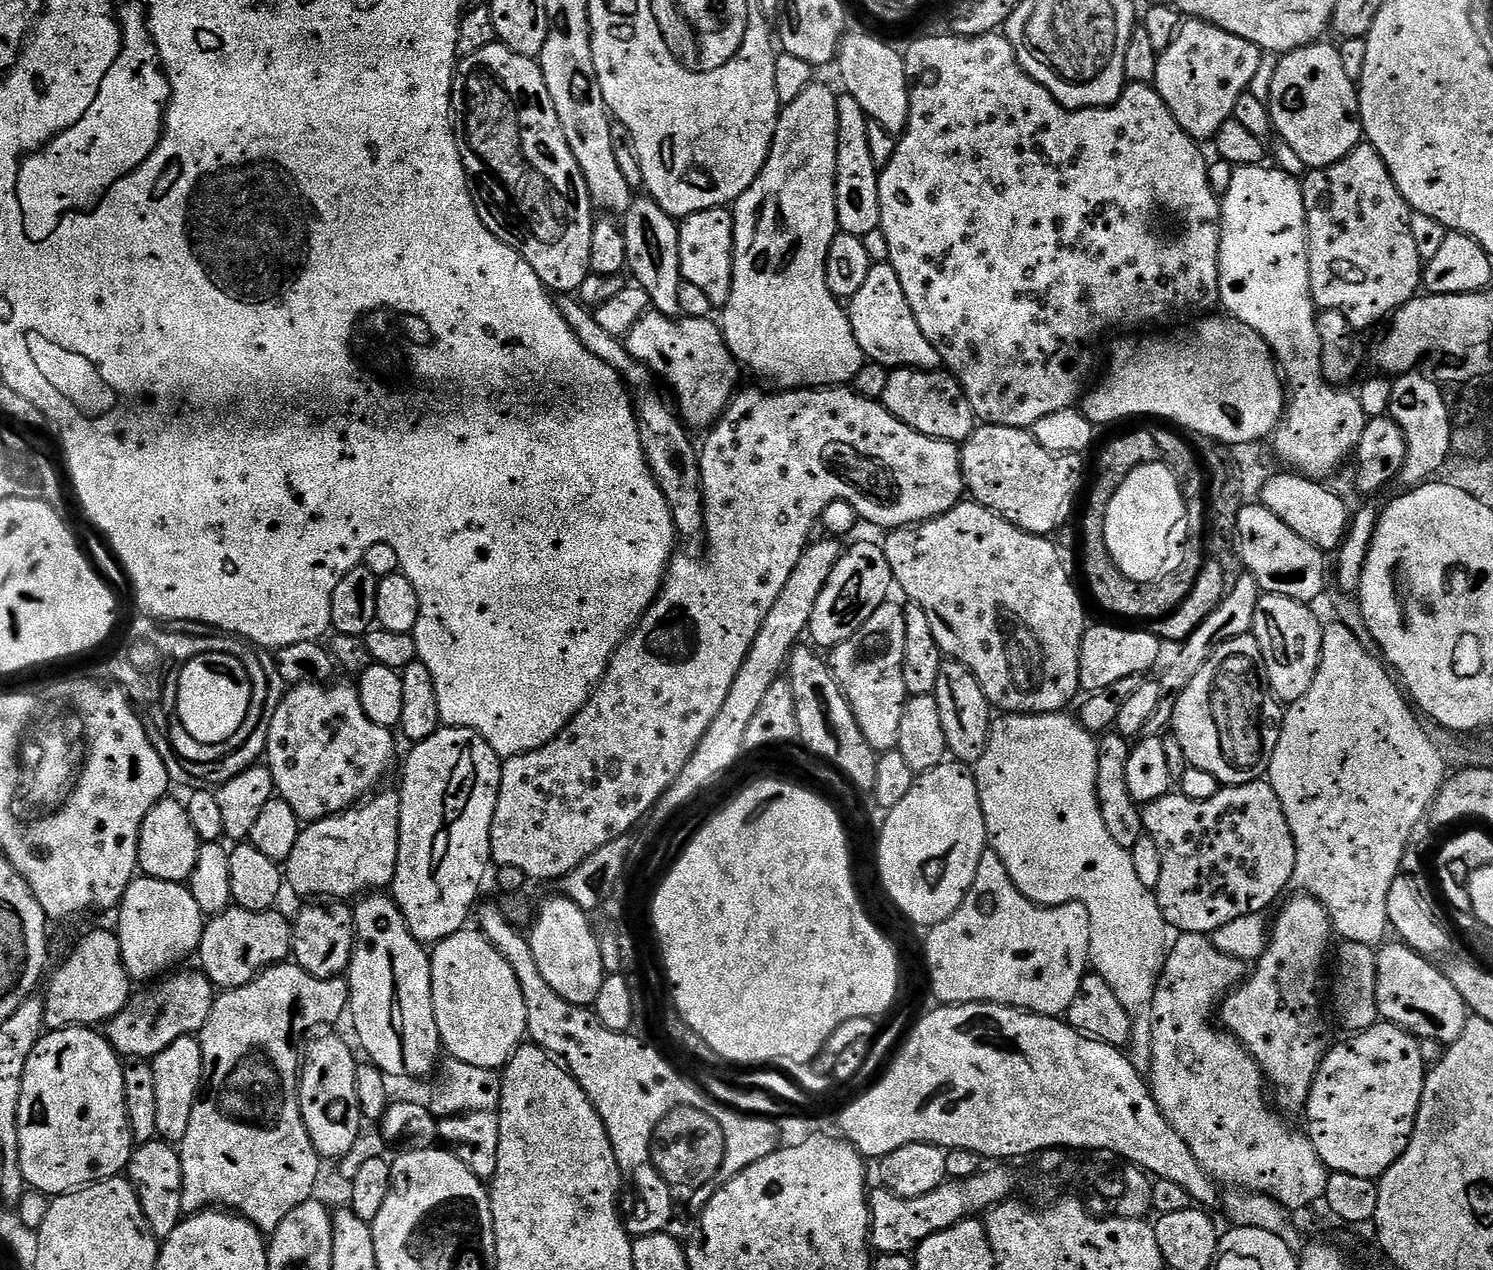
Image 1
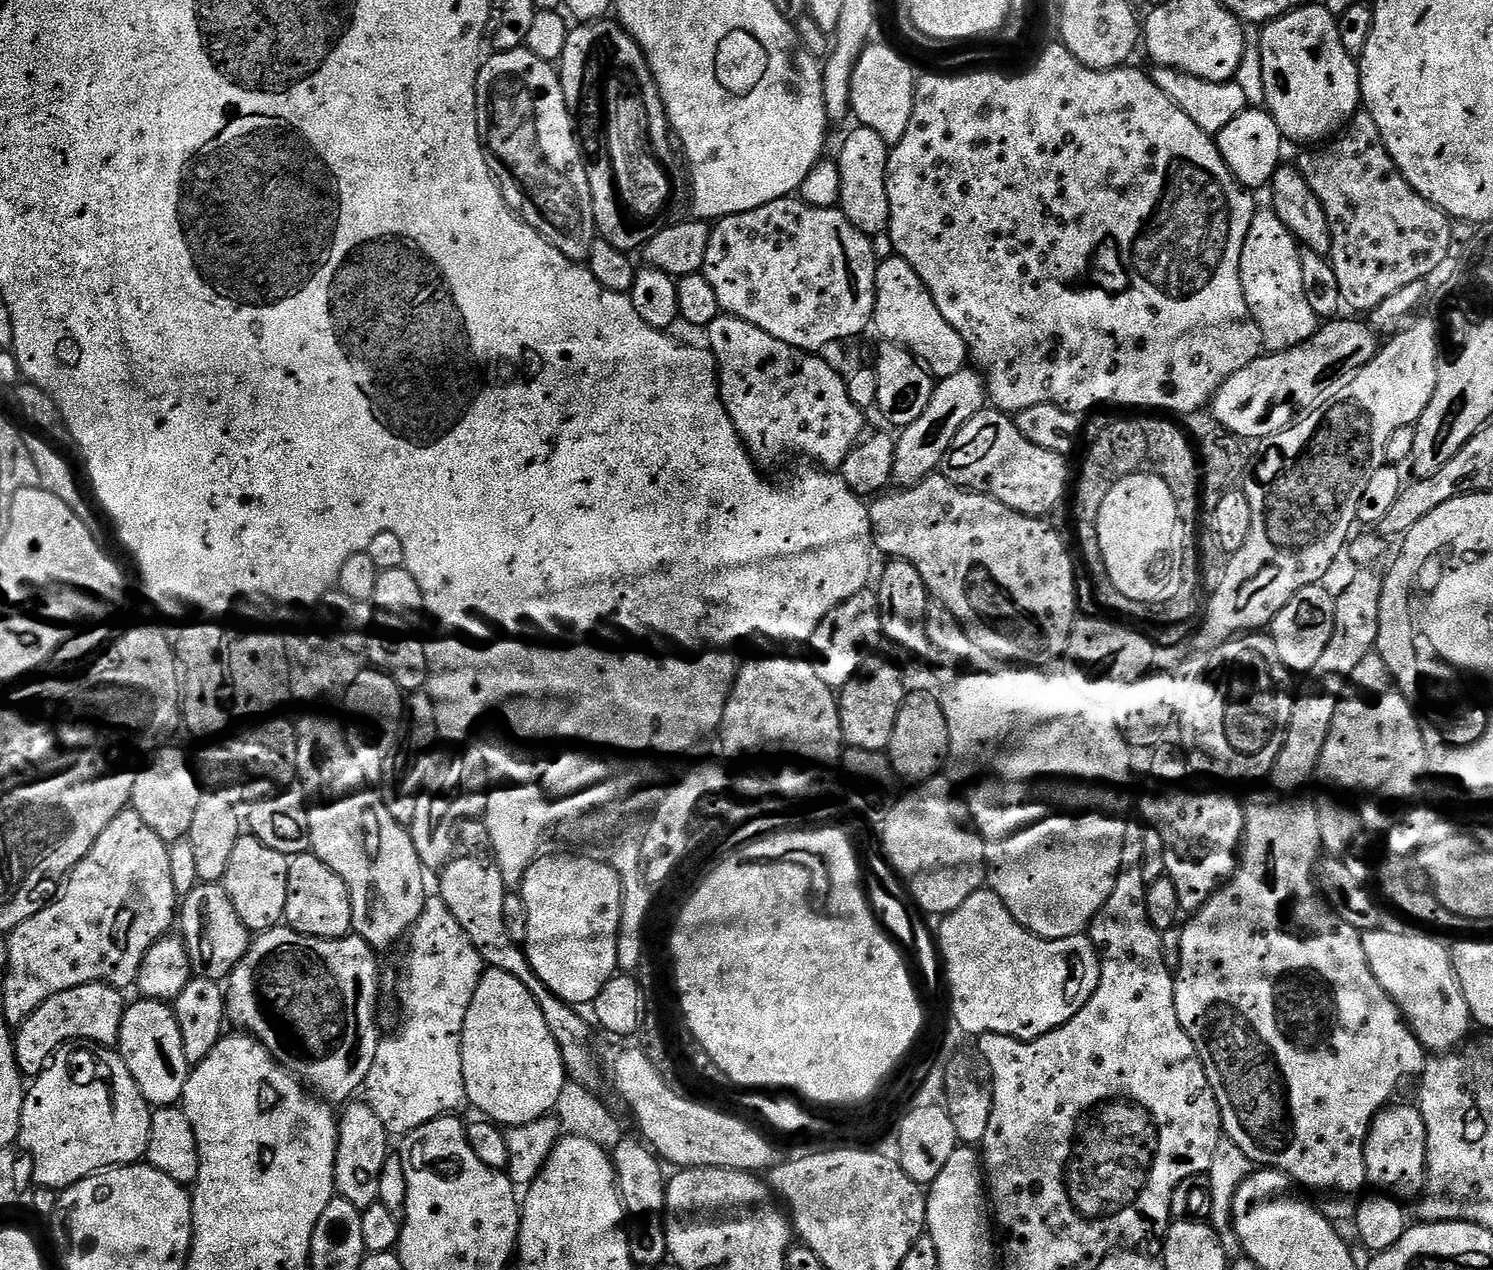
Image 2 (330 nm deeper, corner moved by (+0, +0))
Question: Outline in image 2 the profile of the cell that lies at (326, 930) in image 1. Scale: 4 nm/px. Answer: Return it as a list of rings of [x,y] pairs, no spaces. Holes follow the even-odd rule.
[[[311,851],[300,856],[291,857],[288,865],[288,889],[286,890],[286,910],[284,920],[287,927],[299,936],[310,936],[313,940],[340,940],[352,932],[352,907],[350,906],[350,890],[346,890],[346,882],[326,866],[326,862],[313,856]]]

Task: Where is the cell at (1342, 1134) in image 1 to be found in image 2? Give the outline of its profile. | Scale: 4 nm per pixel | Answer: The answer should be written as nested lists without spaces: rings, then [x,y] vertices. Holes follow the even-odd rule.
[[[1397,1103],[1395,1106],[1389,1106],[1383,1112],[1379,1112],[1376,1117],[1372,1119],[1372,1125],[1368,1128],[1368,1137],[1364,1143],[1364,1157],[1366,1158],[1366,1174],[1368,1175],[1368,1184],[1374,1186],[1377,1184],[1377,1189],[1383,1190],[1385,1193],[1391,1194],[1393,1197],[1399,1198],[1401,1201],[1409,1202],[1408,1200],[1415,1201],[1417,1197],[1424,1191],[1424,1181],[1428,1179],[1428,1143],[1426,1142],[1426,1126],[1424,1119],[1420,1113],[1419,1107],[1412,1106],[1407,1108],[1406,1105]]]

